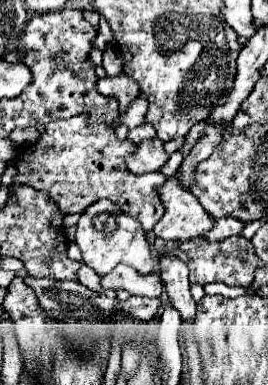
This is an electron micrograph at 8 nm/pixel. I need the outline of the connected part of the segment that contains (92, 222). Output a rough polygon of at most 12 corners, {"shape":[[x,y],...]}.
{"shape":[[111,199],[81,213],[75,241],[83,261],[107,275],[131,265],[153,271],[137,217]]}

